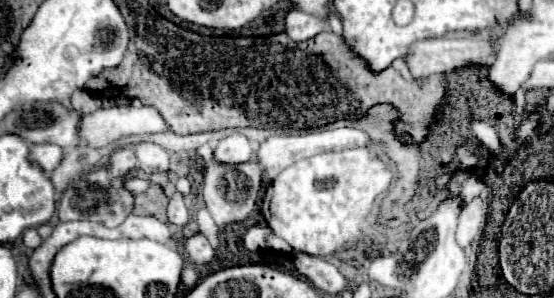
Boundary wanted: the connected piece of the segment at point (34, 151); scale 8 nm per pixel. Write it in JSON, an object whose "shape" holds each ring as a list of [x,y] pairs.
{"shape":[[[33,144],[31,146],[31,160],[37,162],[47,174],[51,174],[61,162],[63,150],[53,144]]]}

